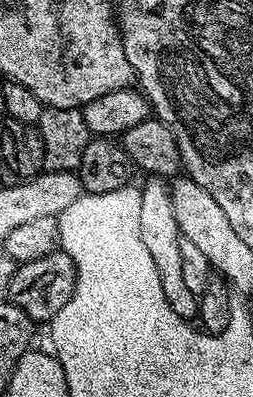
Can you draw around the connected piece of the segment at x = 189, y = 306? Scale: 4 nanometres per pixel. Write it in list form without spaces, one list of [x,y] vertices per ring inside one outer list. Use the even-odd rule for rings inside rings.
[[[148,177],[145,180],[140,187],[142,210],[138,216],[138,229],[142,233],[142,242],[146,245],[150,257],[154,257],[162,293],[166,293],[166,301],[170,301],[170,309],[174,309],[174,313],[178,313],[178,317],[189,321],[195,320],[198,315],[198,297],[194,293],[190,293],[186,280],[182,278],[180,249],[182,236],[178,229],[178,221],[174,221],[171,186],[160,177]]]

